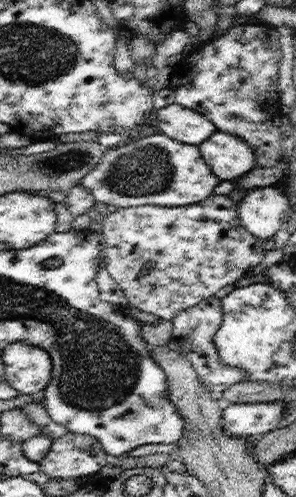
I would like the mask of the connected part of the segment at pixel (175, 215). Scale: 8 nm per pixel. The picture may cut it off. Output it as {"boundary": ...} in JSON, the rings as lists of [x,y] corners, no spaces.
{"boundary":[[[216,195],[206,199],[206,201],[192,204],[191,206],[166,207],[161,205],[134,206],[127,208],[118,208],[114,213],[105,217],[104,236],[107,241],[107,269],[110,274],[122,285],[126,296],[132,305],[144,312],[155,314],[162,320],[173,322],[173,320],[182,312],[197,307],[199,303],[218,295],[224,287],[251,276],[251,270],[260,265],[264,259],[265,249],[264,240],[253,236],[252,232],[244,227],[242,215],[240,215],[240,203],[230,199],[229,195]]]}

